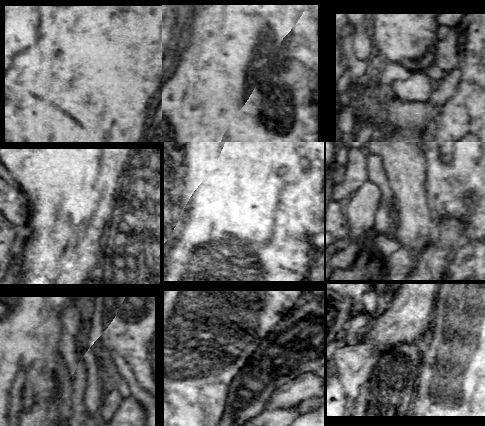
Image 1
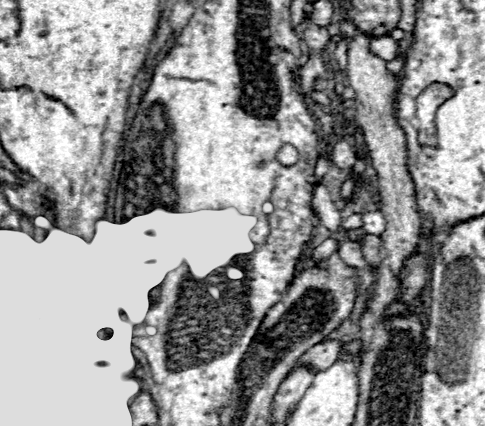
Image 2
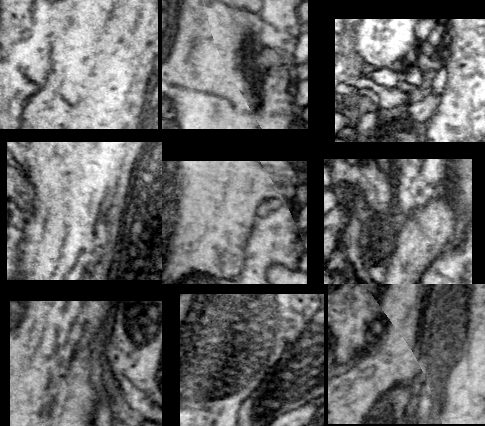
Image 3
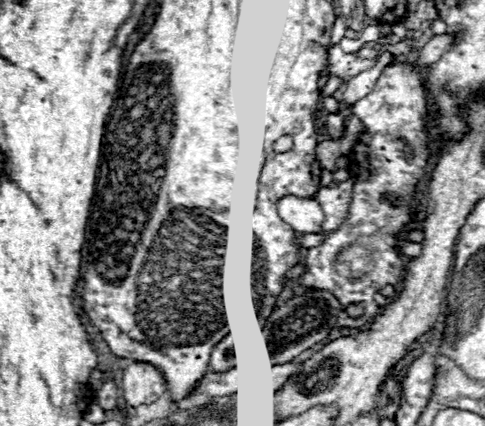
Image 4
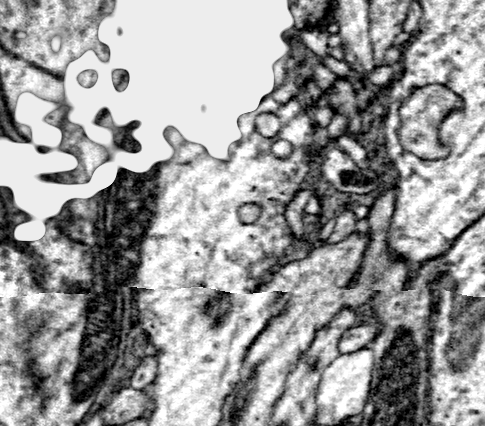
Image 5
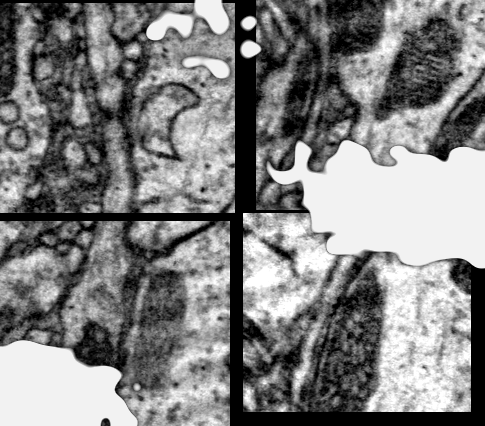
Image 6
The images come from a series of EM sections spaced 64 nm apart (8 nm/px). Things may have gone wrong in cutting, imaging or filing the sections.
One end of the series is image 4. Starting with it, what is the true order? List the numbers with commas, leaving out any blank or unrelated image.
4, 3, 1, 2, 6, 5

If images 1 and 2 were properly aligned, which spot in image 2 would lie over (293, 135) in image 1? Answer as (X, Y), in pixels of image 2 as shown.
(279, 117)

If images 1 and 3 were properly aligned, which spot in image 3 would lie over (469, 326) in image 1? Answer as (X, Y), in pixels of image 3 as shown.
(455, 336)

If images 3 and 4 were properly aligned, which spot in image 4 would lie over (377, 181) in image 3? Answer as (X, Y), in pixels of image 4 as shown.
(404, 139)

